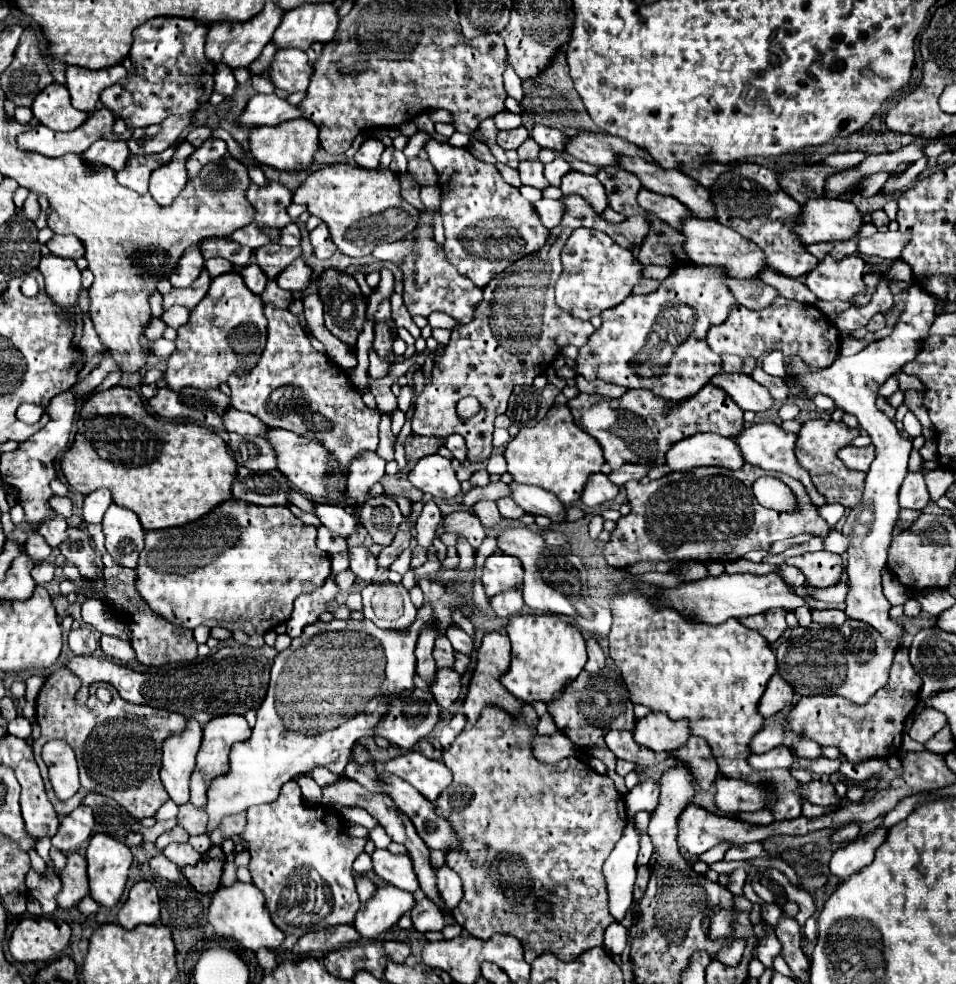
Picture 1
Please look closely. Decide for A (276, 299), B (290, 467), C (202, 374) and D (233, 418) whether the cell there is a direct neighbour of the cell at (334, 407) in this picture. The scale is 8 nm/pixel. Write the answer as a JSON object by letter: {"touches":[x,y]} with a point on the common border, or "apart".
{"A":{"touches":[275,308]},"B":{"touches":[309,440]},"C":{"touches":[262,350]},"D":{"touches":[249,413]}}

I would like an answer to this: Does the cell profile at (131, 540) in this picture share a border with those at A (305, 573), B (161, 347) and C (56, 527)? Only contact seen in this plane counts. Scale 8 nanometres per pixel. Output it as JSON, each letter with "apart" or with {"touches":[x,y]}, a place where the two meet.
{"A":{"touches":[143,542]},"B":"apart","C":"apart"}

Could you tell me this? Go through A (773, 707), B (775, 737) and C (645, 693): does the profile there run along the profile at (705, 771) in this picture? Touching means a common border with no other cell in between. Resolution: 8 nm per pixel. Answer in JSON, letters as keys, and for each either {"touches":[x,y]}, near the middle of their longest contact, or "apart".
{"A":"apart","B":"apart","C":{"touches":[711,751]}}

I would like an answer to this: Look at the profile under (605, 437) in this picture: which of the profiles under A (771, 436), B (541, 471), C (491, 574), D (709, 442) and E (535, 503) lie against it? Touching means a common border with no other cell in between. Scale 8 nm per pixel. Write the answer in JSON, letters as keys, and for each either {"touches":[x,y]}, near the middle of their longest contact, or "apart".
{"A":{"touches":[738,433]},"B":{"touches":[586,432]},"C":"apart","D":{"touches":[692,436]},"E":"apart"}

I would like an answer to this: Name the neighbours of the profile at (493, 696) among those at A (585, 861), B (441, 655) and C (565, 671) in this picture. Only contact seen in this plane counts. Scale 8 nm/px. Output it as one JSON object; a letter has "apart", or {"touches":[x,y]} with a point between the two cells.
{"A":{"touches":[489,705]},"B":"apart","C":{"touches":[505,671]}}

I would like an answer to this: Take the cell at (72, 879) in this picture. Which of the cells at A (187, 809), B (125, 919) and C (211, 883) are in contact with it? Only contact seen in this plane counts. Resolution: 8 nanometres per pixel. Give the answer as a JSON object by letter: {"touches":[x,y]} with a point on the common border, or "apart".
{"A":"apart","B":"apart","C":"apart"}

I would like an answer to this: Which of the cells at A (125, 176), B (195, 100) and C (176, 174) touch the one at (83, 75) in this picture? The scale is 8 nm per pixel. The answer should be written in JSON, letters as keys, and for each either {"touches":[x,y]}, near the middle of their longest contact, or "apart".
{"A":"apart","B":{"touches":[111,85]},"C":"apart"}

